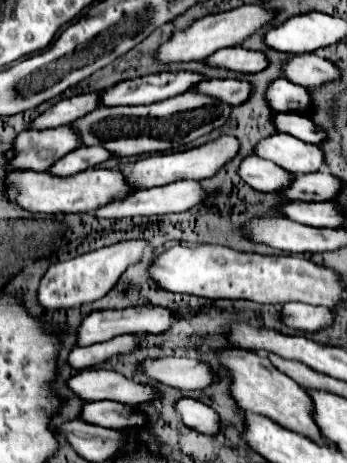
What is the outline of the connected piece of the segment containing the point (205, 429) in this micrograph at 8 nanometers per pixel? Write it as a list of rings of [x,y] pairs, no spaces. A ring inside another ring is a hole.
[[[184,397],[184,399],[180,399],[176,403],[176,409],[178,409],[182,421],[188,427],[192,427],[192,429],[196,429],[196,431],[200,431],[204,435],[210,435],[210,437],[220,435],[222,423],[220,423],[218,413],[212,407],[200,403],[200,401]]]

